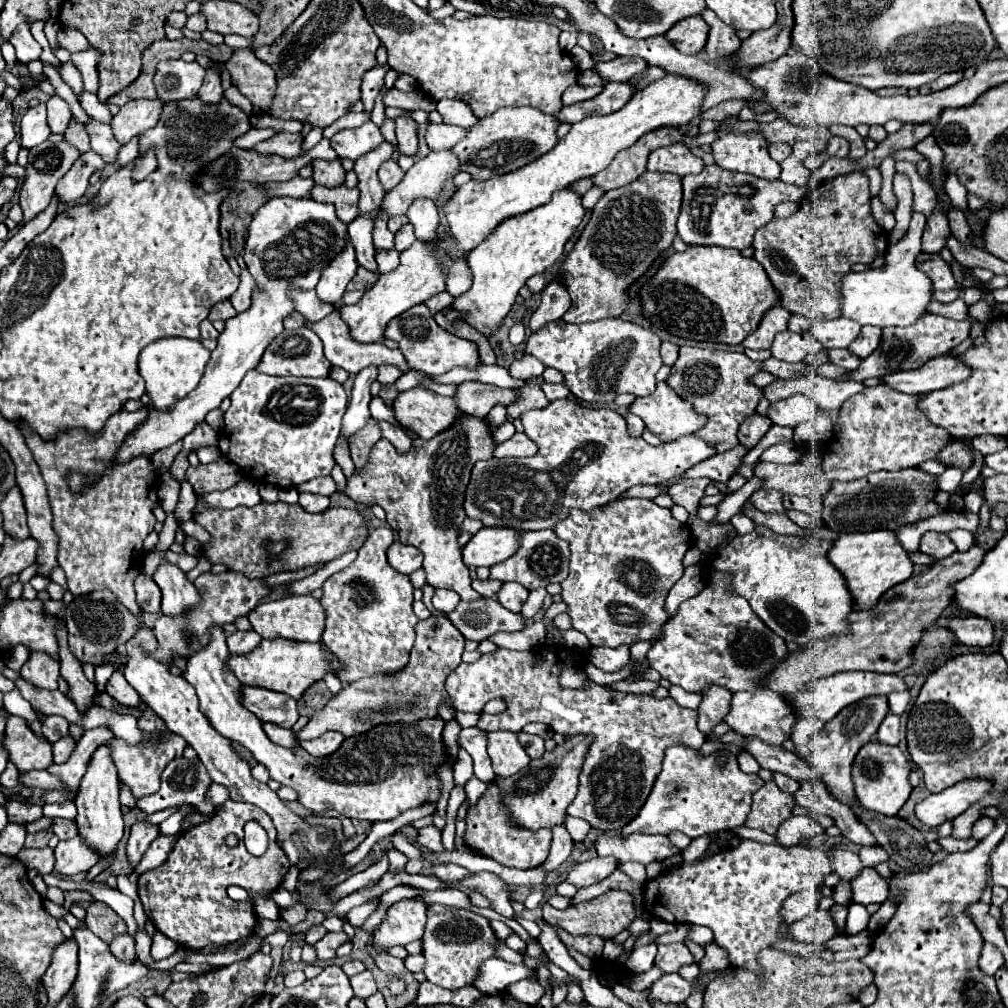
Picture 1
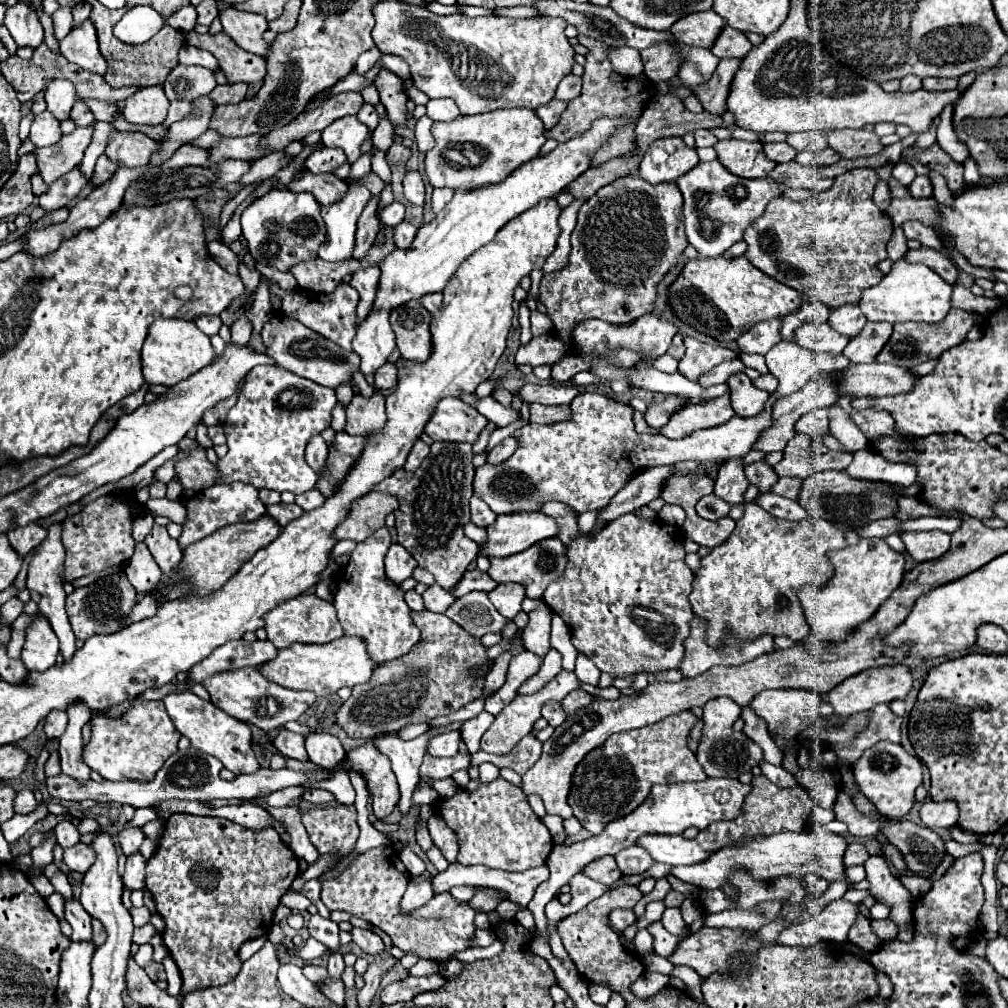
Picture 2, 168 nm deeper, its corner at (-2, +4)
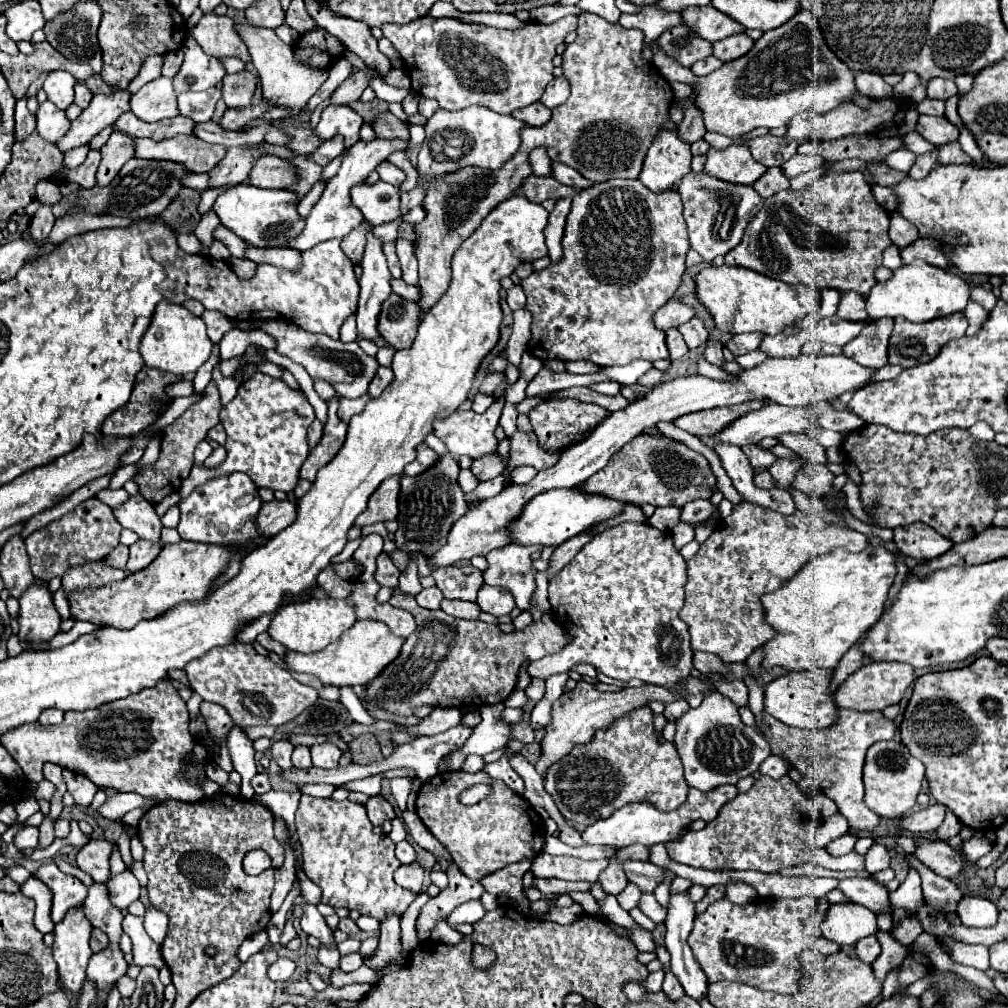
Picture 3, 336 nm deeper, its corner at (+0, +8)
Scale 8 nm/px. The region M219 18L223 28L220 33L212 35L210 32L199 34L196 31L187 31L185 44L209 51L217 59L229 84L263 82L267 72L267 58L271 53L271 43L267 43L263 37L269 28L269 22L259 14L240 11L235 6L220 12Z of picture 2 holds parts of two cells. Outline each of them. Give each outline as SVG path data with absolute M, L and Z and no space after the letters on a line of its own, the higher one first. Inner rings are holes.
M235 6L219 13L222 28L232 41L254 55L269 58L271 43L264 40L264 32L267 31L269 22L265 17L246 11L240 11Z
M224 30L216 35L196 31L185 33L185 44L209 51L215 57L229 84L255 84L263 82L267 72L267 60L238 47Z

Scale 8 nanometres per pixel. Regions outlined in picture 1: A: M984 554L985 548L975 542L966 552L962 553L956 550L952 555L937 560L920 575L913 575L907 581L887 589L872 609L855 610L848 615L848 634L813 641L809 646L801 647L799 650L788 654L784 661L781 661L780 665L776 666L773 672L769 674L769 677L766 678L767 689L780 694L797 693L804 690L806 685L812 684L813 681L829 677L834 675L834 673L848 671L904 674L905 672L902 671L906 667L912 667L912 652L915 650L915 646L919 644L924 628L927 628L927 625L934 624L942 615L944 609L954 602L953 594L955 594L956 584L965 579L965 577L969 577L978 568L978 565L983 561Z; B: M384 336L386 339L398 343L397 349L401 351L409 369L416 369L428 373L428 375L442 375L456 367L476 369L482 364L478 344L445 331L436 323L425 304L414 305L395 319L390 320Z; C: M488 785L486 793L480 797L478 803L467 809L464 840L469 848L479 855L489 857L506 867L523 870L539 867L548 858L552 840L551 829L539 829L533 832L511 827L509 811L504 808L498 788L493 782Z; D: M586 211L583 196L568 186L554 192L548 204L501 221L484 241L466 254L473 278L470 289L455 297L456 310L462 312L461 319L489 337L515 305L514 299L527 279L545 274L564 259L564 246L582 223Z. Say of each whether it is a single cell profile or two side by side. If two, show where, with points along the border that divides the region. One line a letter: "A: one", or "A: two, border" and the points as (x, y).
A: one
B: one
C: one
D: one

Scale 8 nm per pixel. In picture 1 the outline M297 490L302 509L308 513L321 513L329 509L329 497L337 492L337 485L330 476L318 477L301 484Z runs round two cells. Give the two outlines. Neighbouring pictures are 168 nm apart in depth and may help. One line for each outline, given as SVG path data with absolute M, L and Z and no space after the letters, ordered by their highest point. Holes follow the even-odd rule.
M330 476L318 477L301 484L297 490L299 493L313 493L329 498L337 492L337 485Z
M299 493L298 504L308 513L321 513L329 509L330 500L326 496L313 493Z

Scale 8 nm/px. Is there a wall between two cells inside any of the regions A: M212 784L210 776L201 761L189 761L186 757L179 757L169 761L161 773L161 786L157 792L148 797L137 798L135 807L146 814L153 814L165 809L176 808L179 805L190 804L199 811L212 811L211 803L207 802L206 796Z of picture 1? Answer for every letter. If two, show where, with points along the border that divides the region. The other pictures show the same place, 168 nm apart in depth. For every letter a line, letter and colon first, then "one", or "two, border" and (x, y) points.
A: one

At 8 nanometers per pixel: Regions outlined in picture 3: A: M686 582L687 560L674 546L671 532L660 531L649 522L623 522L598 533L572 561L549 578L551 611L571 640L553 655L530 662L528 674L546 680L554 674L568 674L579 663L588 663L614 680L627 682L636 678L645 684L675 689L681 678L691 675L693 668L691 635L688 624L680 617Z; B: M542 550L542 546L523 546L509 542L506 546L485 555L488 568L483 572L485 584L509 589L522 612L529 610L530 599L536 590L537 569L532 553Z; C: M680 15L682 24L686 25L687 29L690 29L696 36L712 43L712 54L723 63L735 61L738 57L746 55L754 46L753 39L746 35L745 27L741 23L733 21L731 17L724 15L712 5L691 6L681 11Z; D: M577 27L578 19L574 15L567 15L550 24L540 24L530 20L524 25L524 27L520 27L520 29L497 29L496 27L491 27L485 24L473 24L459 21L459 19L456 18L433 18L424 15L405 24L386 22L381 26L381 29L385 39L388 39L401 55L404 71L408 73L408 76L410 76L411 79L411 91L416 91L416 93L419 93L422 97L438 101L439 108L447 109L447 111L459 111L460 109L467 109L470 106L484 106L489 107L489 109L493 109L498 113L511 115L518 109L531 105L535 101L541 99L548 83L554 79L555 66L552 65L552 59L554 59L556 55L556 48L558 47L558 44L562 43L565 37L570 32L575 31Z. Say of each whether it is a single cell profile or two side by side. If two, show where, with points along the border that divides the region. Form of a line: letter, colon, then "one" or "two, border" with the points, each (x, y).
A: one
B: one
C: two, border (744, 33), (730, 34), (711, 42)
D: one

